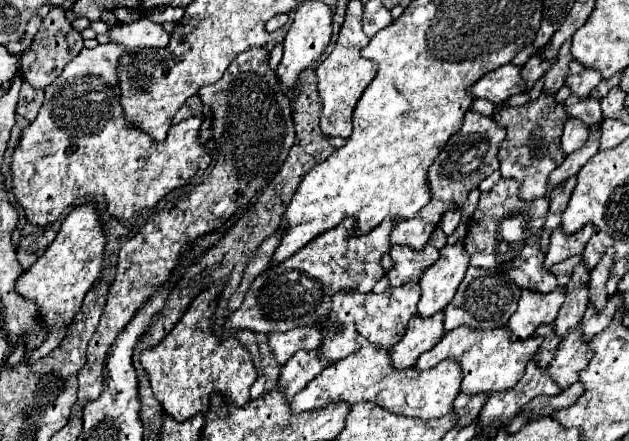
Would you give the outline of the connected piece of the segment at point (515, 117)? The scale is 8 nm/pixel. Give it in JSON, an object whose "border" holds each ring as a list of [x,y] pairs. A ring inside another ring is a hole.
{"border":[[[540,94],[536,100],[530,100],[524,106],[502,106],[494,114],[494,120],[508,130],[498,154],[500,172],[502,176],[514,176],[522,184],[520,194],[524,200],[544,196],[548,190],[550,172],[566,158],[560,146],[560,136],[568,118],[570,116],[566,116],[566,106],[556,102],[554,94]]]}

